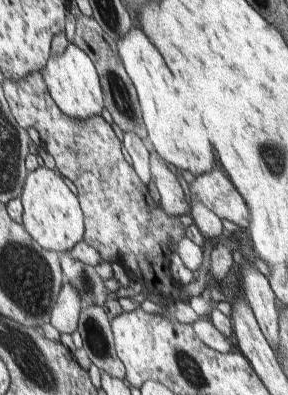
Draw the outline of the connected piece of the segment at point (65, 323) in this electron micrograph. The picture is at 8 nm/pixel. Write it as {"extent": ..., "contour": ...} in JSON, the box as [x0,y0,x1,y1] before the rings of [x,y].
{"extent":[51,281,82,334],"contour":[[[69,281],[62,286],[58,301],[54,306],[51,324],[65,334],[73,334],[79,326],[79,314],[82,313],[82,294]]]}

